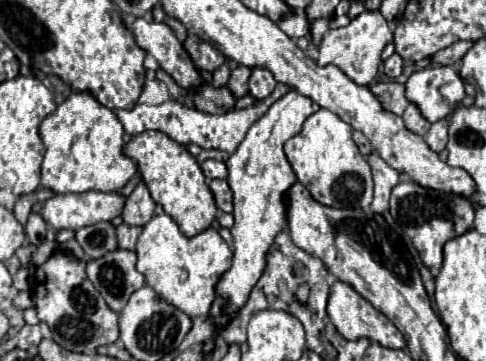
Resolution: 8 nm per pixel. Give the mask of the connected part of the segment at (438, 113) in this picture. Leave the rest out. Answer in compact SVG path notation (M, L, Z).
M430 65L408 77L406 99L416 103L430 123L436 123L460 105L464 99L464 81L452 67Z

